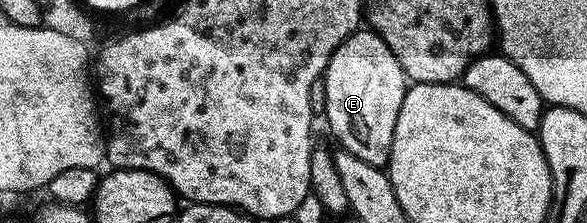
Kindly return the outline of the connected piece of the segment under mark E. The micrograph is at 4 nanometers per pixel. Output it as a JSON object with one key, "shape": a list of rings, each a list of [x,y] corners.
{"shape":[[[360,28],[340,44],[337,52],[329,60],[326,71],[321,79],[323,98],[327,101],[327,122],[335,133],[335,138],[342,149],[353,152],[365,164],[386,167],[391,159],[393,148],[393,132],[397,128],[397,112],[401,112],[401,104],[407,95],[409,79],[404,74],[401,64],[397,64],[397,56],[389,52],[389,44],[381,40],[381,36],[370,28]]]}

